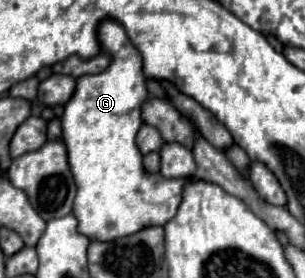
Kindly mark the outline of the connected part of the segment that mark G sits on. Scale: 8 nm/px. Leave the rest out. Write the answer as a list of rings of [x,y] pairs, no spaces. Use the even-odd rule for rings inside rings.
[[[105,18],[97,28],[97,38],[101,50],[111,56],[111,64],[99,74],[85,74],[77,78],[77,88],[71,100],[65,104],[61,116],[63,142],[69,154],[69,166],[77,184],[77,196],[73,204],[73,214],[79,222],[79,232],[95,242],[111,242],[115,238],[137,234],[147,226],[165,226],[179,208],[183,198],[183,186],[189,182],[187,178],[167,180],[161,174],[147,174],[143,168],[143,156],[135,144],[135,136],[143,124],[139,114],[143,102],[149,98],[147,78],[141,72],[141,56],[133,48],[131,40],[125,34],[125,28],[113,18]]]

